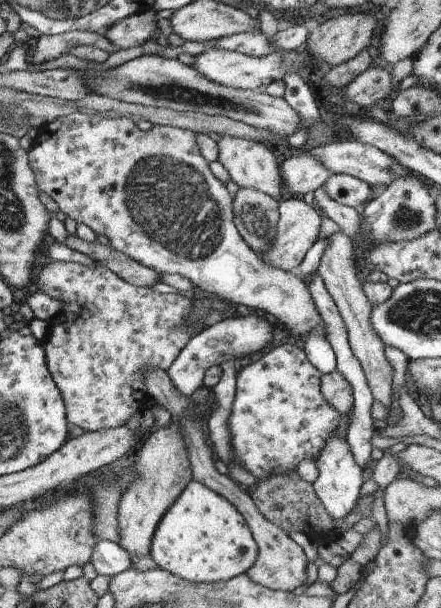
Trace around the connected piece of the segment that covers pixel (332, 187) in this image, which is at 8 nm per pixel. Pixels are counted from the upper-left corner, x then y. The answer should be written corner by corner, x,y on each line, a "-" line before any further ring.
347,174
331,175
322,187
331,199
339,201
341,205
351,206
358,212
374,198
371,197
374,189
367,182

